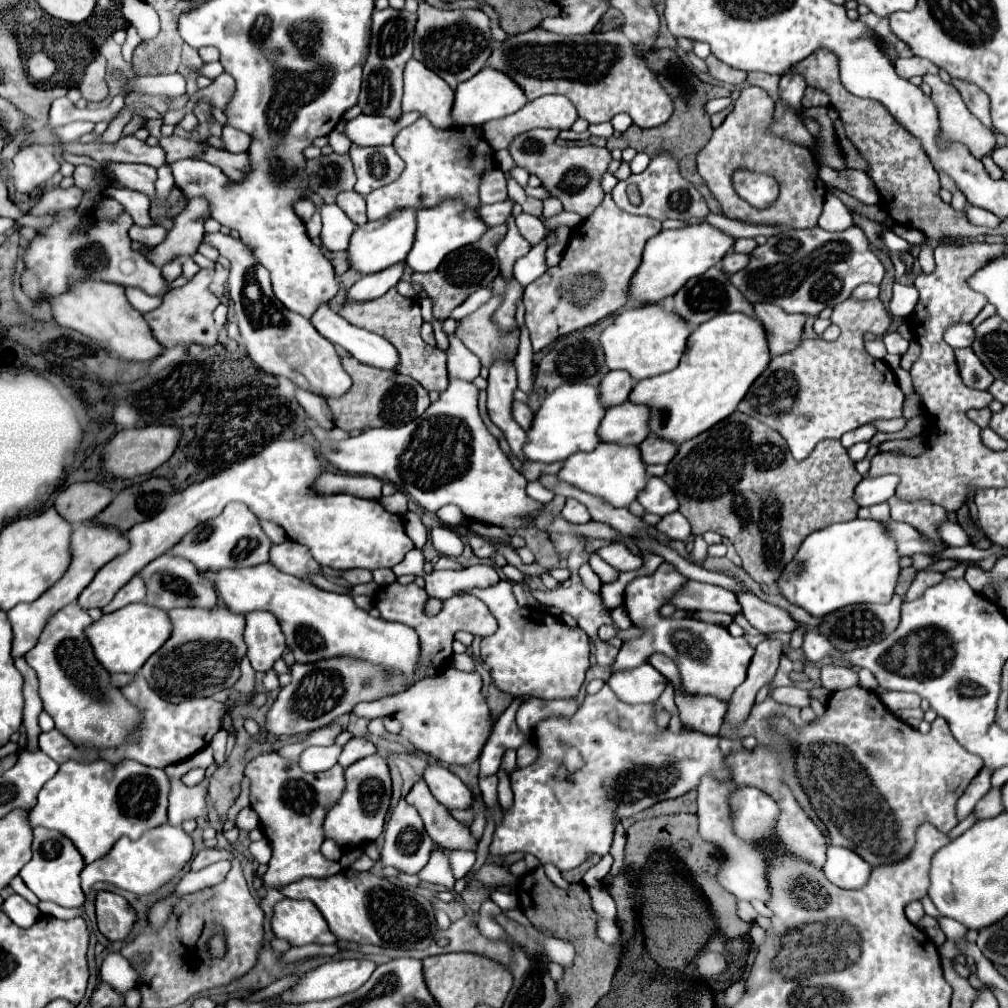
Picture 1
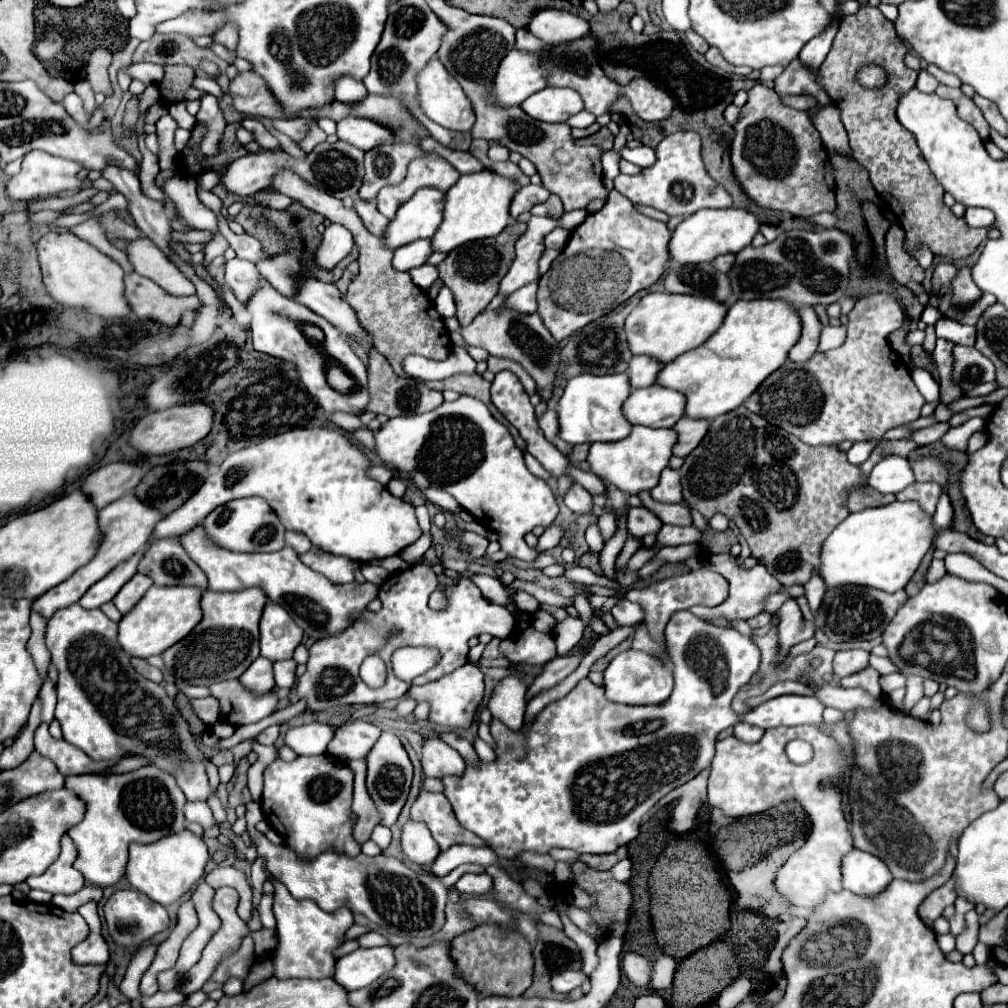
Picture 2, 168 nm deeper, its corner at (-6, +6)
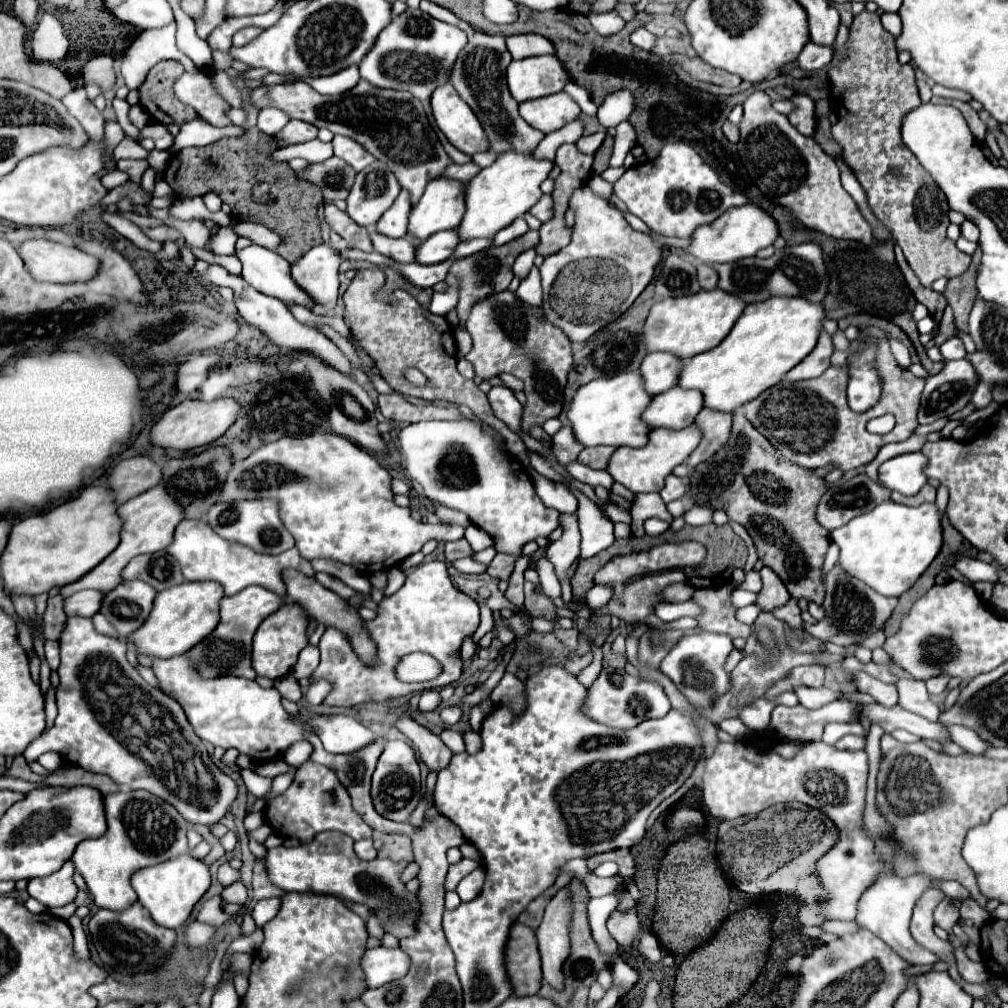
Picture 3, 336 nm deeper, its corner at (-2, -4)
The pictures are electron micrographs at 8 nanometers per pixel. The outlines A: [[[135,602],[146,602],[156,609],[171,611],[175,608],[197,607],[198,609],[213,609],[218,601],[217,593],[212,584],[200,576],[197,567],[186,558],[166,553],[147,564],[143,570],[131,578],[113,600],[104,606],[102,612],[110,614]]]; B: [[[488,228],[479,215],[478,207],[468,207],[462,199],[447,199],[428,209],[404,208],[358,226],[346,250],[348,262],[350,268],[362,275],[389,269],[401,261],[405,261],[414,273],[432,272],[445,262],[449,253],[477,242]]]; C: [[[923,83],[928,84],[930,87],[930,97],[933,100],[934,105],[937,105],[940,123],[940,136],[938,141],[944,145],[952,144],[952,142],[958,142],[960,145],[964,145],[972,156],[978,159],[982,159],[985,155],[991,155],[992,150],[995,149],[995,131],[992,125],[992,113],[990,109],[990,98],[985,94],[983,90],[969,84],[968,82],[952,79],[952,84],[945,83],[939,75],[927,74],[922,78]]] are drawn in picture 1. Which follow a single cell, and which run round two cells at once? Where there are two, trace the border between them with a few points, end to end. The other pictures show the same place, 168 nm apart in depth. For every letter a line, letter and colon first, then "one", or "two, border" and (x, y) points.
A: two, border (138, 574), (144, 582), (146, 601)
B: two, border (418, 209), (415, 215), (416, 230), (412, 247), (405, 256), (405, 260)
C: two, border (952, 84), (966, 107), (987, 127), (993, 129)

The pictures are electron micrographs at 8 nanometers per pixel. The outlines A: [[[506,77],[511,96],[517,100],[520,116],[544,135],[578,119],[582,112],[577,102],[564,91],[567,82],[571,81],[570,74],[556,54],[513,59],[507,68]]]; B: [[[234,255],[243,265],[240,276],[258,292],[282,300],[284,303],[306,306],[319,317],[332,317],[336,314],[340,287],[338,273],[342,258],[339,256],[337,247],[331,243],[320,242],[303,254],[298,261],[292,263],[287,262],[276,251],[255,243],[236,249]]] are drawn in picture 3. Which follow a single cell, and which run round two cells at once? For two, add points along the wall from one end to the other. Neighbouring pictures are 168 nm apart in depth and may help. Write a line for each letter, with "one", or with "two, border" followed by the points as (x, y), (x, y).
A: two, border (563, 91), (556, 91), (533, 99), (525, 99), (518, 103)
B: two, border (290, 263), (290, 277), (307, 295), (308, 307)

